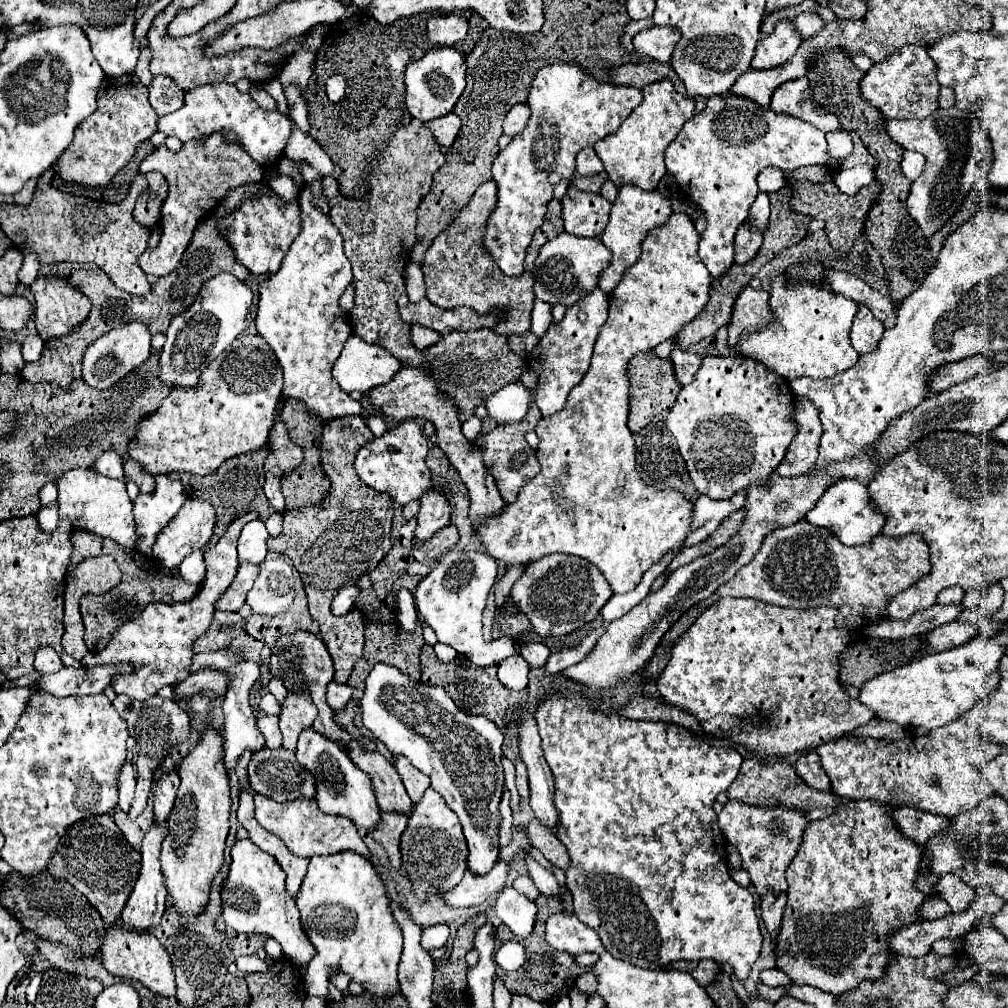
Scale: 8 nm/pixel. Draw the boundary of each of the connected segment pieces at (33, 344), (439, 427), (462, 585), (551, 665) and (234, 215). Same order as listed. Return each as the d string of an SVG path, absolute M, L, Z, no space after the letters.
M27 335L23 341L23 359L25 363L33 363L41 357L41 349L43 349L43 341L39 335Z
M425 365L419 367L403 367L399 377L395 377L395 381L391 381L391 385L381 385L379 389L371 389L367 393L367 397L371 399L371 403L387 417L397 419L397 421L405 421L407 417L419 417L419 419L431 419L435 423L435 435L437 435L437 447L447 455L449 463L459 471L461 481L465 483L467 491L469 491L469 499L471 499L471 509L469 509L469 519L473 525L479 525L479 521L483 521L489 515L495 515L495 511L499 511L501 507L505 507L505 501L499 495L499 489L493 481L493 477L489 475L481 451L475 449L475 443L469 441L463 433L461 433L461 419L459 419L459 409L455 405L453 399L449 399L445 393L441 393L429 373L429 369Z
M449 551L433 565L431 573L419 581L415 591L417 613L437 633L437 639L451 645L457 653L467 655L467 659L479 667L499 665L519 653L513 641L483 641L481 615L495 579L497 561L491 555L479 551Z
M603 625L601 629L597 629L597 631L593 631L591 635L587 635L575 649L563 649L563 651L559 651L559 653L551 653L551 657L549 657L547 663L545 663L545 671L547 671L549 675L553 675L553 673L559 673L559 671L563 671L563 669L579 663L579 661L581 661L583 657L587 657L587 653L595 647L597 637L603 635L603 631L605 631L605 625Z
M261 191L259 197L247 197L237 209L223 213L217 219L217 229L221 237L235 251L235 259L249 269L249 273L275 273L285 257L289 245L301 231L301 211L299 203L287 203L273 191Z

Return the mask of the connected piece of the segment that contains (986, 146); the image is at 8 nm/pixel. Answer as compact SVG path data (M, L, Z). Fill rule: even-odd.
M959 107L937 109L931 117L923 121L889 119L887 133L891 133L891 139L895 139L903 149L917 151L927 159L921 177L911 185L907 197L907 211L917 221L923 237L931 239L957 213L973 183L985 179L991 171L993 149L989 133L987 129L983 129L983 125L973 113Z

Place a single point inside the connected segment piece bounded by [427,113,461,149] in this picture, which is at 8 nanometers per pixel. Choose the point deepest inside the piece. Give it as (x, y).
(446, 129)

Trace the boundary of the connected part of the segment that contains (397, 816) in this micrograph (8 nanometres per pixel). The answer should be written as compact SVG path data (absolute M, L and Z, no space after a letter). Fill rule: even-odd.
M381 811L381 821L375 825L375 831L373 831L373 839L379 841L387 855L389 855L389 861L391 861L391 867L399 871L401 867L401 851L399 851L399 837L403 833L403 829L407 827L407 815L405 813L385 813Z

